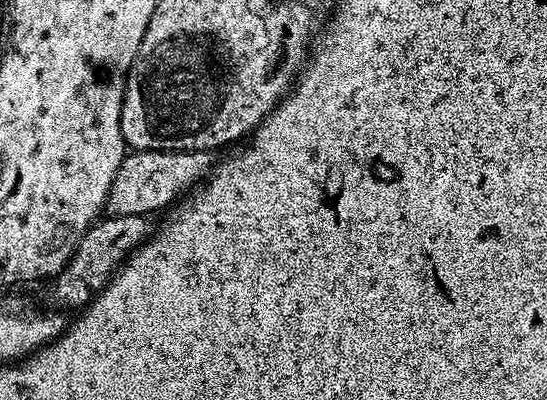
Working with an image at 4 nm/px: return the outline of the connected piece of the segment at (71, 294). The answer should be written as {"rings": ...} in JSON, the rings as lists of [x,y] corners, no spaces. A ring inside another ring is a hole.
{"rings":[[[107,215],[88,227],[77,249],[72,253],[71,260],[50,280],[51,288],[47,291],[47,299],[51,303],[48,304],[55,309],[82,309],[94,301],[95,296],[107,288],[107,283],[115,276],[115,272],[127,262],[128,255],[147,242],[153,231],[151,222],[152,220],[145,215]]]}

